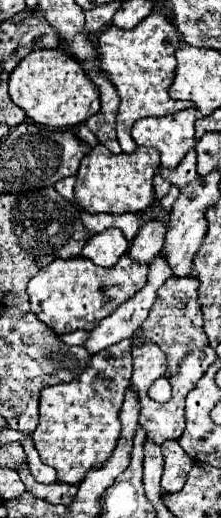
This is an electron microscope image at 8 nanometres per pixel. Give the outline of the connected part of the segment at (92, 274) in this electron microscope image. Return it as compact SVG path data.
M123 255L111 269L103 269L85 257L73 257L55 259L51 261L51 265L43 267L29 281L27 293L31 301L31 311L39 317L39 321L63 335L77 329L91 331L103 317L107 317L123 301L133 297L133 293L137 293L145 285L145 281L147 265L135 263L127 255Z

